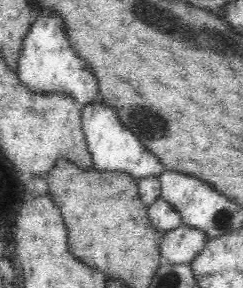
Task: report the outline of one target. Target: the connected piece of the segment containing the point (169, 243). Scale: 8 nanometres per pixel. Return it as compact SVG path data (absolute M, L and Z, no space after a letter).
M186 224L166 232L161 245L162 261L171 264L190 264L205 246L206 234Z

